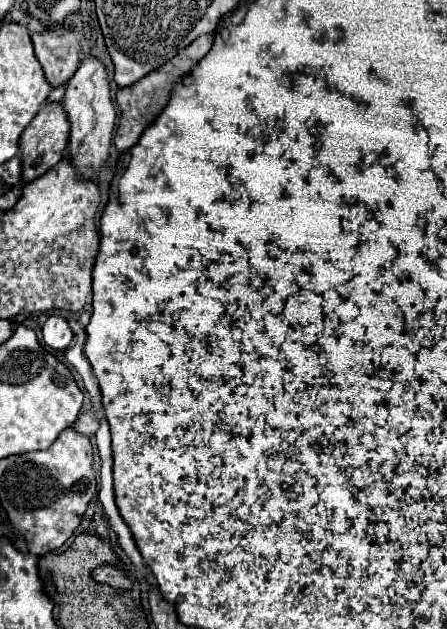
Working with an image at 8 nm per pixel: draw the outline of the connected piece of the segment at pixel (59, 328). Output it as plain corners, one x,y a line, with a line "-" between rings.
51,315
45,325
43,325
43,341
55,349
55,351
65,351
71,345
73,331
69,329
67,321
61,315

